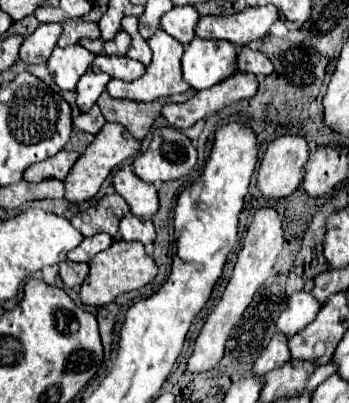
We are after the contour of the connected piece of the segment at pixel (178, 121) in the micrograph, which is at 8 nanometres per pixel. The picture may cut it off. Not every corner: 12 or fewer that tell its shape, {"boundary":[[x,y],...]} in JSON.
{"boundary":[[237,71],[161,115],[173,127],[191,127],[225,105],[253,97],[257,77]]}

